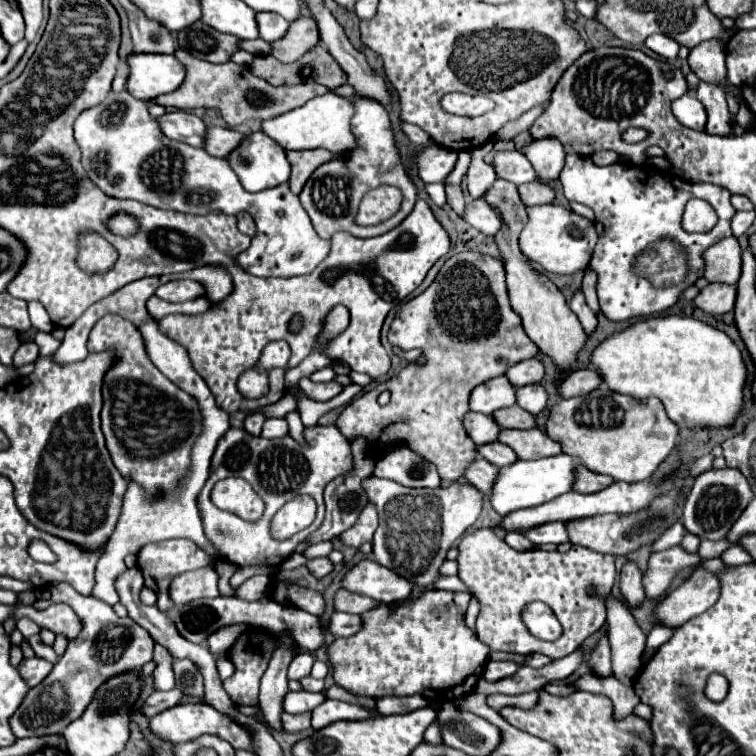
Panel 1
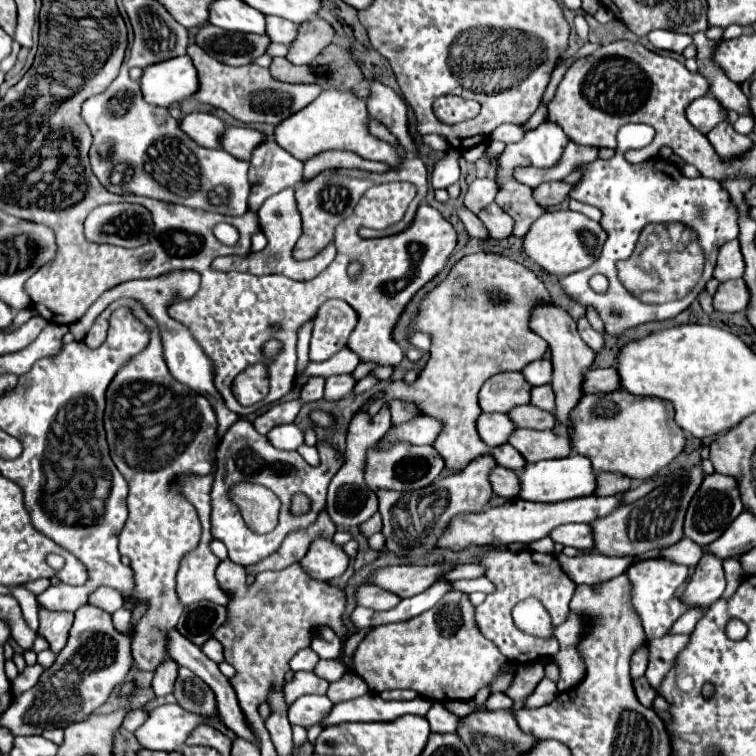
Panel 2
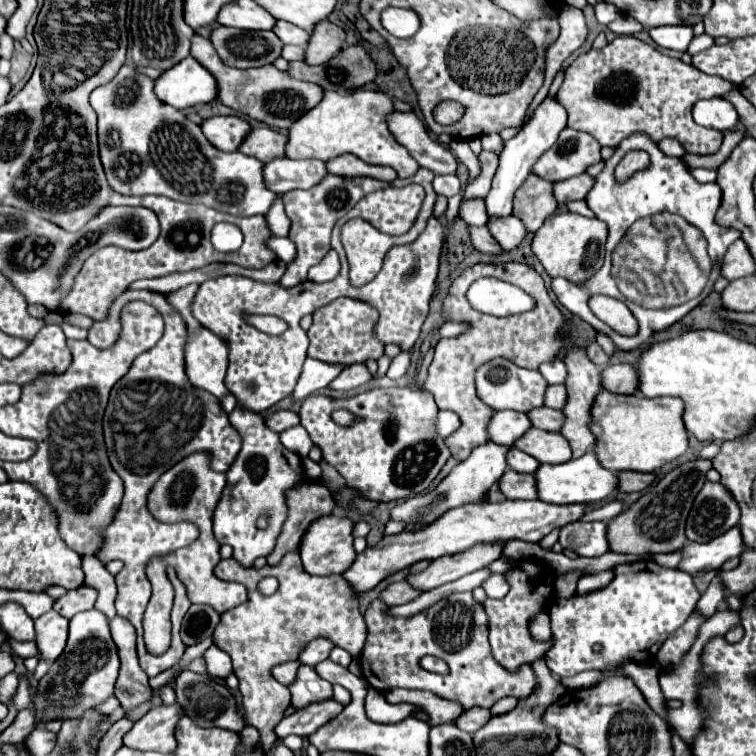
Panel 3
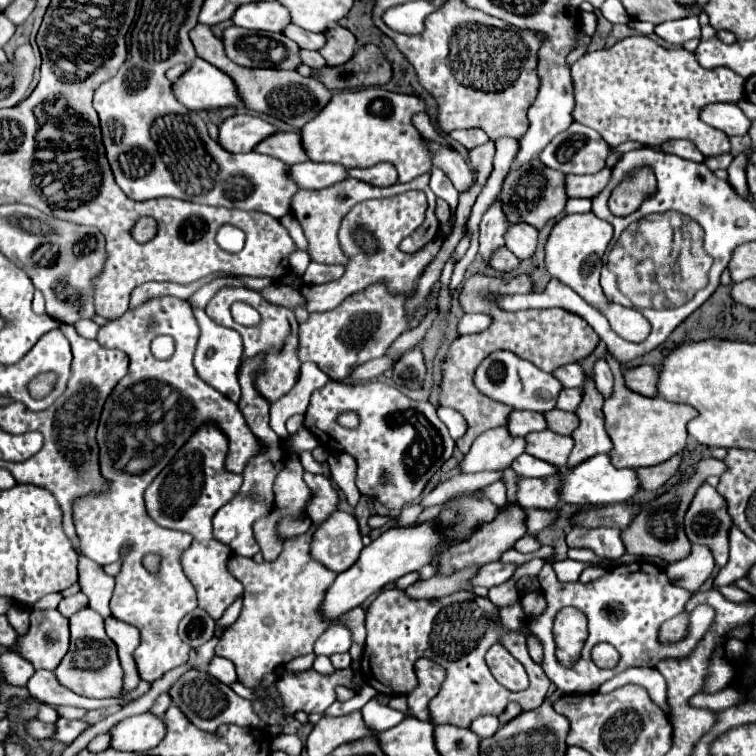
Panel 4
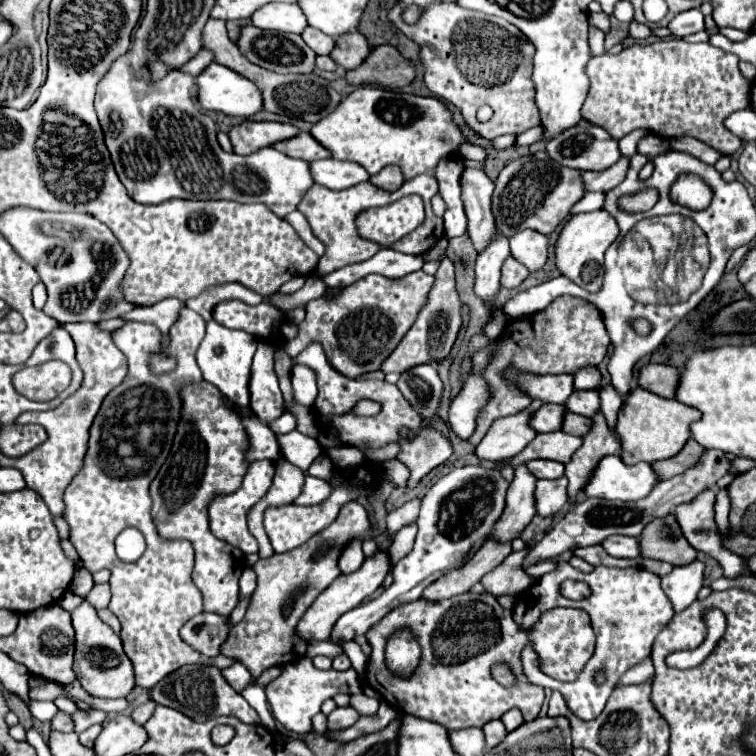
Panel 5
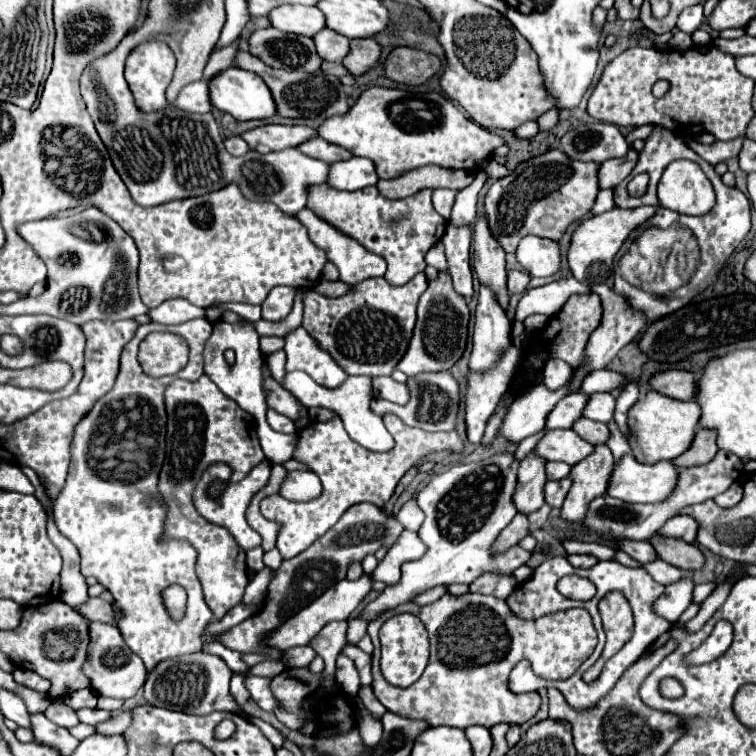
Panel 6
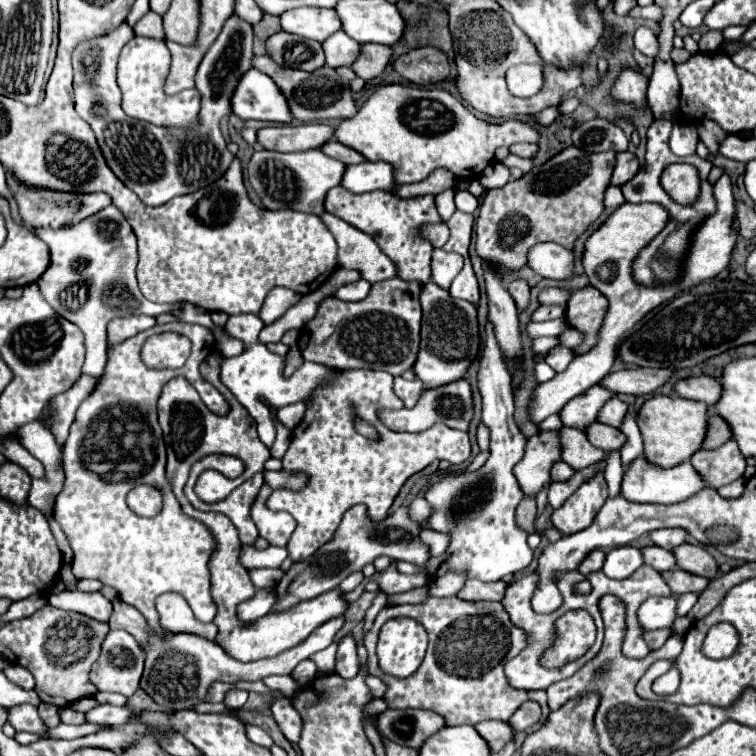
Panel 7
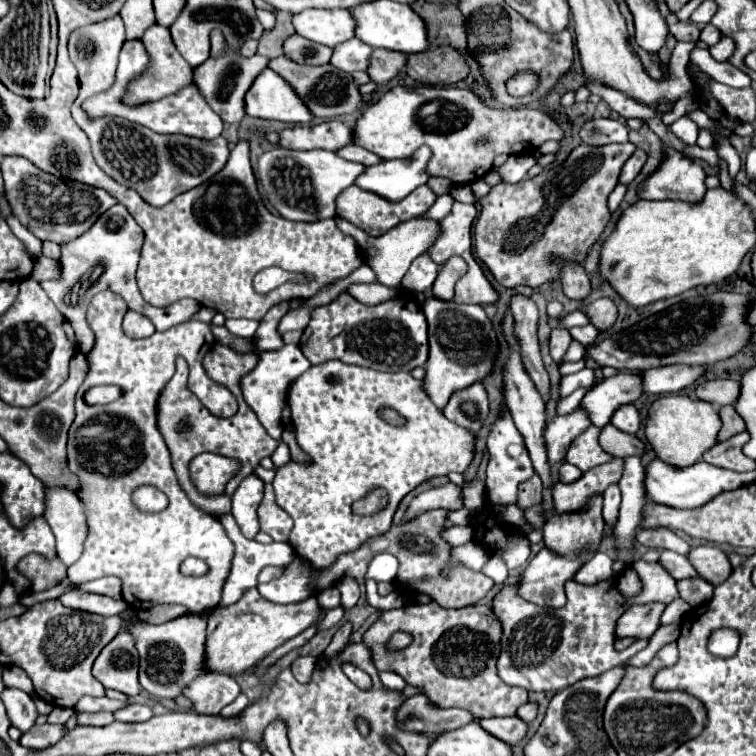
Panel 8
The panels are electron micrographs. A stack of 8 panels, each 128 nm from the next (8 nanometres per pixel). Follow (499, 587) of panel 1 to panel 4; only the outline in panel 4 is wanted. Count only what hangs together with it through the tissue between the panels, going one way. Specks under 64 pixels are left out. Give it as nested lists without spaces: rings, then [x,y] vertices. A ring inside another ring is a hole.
[[[520,604],[500,608],[500,618],[502,618],[502,626],[504,628],[522,632],[522,628],[524,628],[524,610],[522,610]],[[494,644],[486,654],[486,664],[492,676],[508,690],[520,692],[529,686],[528,676],[520,662],[500,644]]]

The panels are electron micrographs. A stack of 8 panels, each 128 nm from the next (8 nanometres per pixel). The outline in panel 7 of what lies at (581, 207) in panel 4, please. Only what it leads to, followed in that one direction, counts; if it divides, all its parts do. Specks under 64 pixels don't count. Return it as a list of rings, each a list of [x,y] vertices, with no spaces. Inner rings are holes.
[[[608,186],[606,198],[604,198],[606,208],[618,208],[618,206],[622,206],[624,202],[626,202],[626,200],[624,200],[624,196],[622,196],[620,186]]]

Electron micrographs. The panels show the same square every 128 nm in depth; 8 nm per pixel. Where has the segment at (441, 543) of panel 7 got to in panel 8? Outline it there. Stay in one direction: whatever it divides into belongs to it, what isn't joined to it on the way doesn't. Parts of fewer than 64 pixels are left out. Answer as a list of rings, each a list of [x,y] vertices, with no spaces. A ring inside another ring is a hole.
[[[466,524],[466,526],[450,526],[450,528],[446,528],[444,538],[446,538],[452,546],[466,544],[466,542],[472,540],[472,528],[470,528],[470,524]]]

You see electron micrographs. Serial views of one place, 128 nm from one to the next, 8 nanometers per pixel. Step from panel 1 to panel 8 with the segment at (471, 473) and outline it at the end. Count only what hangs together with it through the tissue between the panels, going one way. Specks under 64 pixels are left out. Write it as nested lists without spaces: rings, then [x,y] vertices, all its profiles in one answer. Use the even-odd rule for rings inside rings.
[[[614,458],[608,464],[596,466],[590,472],[582,474],[582,478],[572,482],[572,484],[558,482],[554,486],[554,508],[556,508],[556,514],[584,510],[592,496],[598,496],[610,484],[620,482],[622,472],[624,472],[624,460],[622,458]]]

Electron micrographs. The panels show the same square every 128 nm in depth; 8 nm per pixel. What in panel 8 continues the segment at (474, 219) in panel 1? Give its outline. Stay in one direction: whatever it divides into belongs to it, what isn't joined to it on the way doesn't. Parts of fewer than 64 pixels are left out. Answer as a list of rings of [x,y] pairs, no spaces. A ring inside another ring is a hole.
[[[566,262],[562,266],[562,272],[560,272],[560,280],[562,280],[562,288],[564,288],[564,294],[572,300],[584,300],[590,296],[592,292],[592,284],[590,284],[590,278],[588,274],[584,272],[584,268],[580,264],[574,264],[574,262]]]

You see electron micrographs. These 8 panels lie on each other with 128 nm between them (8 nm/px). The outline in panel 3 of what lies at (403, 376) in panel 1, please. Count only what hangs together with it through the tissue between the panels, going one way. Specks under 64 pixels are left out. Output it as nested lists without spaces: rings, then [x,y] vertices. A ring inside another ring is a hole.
[[[510,262],[510,264],[476,264],[472,268],[466,268],[462,272],[462,276],[456,278],[448,290],[448,296],[444,300],[444,320],[468,322],[470,330],[458,338],[438,342],[436,352],[434,352],[434,362],[428,370],[428,380],[424,384],[424,390],[434,396],[440,410],[452,410],[460,416],[462,426],[458,432],[454,432],[452,436],[446,438],[446,444],[448,444],[452,456],[458,462],[462,462],[476,448],[476,444],[484,444],[488,440],[486,428],[488,428],[488,420],[492,418],[492,408],[488,408],[476,396],[476,384],[474,384],[476,368],[480,364],[484,364],[486,360],[504,356],[518,366],[526,366],[526,368],[536,370],[540,364],[554,360],[564,350],[564,346],[566,346],[564,344],[566,318],[550,300],[540,274],[526,264]],[[480,276],[494,276],[498,280],[504,280],[508,284],[522,288],[526,294],[530,294],[538,302],[538,306],[530,312],[514,314],[514,316],[506,316],[506,318],[476,312],[466,300],[466,290],[468,290],[470,282],[478,280]]]

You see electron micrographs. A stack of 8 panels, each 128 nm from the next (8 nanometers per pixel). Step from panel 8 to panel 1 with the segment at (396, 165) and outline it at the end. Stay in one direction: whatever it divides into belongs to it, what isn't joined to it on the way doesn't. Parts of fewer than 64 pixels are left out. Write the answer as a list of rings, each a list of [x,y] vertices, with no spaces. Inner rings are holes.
[[[264,132],[246,138],[228,156],[228,162],[248,192],[268,190],[290,178],[290,162],[284,148]]]

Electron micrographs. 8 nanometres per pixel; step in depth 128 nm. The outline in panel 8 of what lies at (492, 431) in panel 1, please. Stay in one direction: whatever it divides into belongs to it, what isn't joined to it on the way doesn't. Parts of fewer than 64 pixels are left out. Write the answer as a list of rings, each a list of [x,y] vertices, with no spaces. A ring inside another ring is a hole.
[[[616,374],[604,378],[602,384],[594,386],[582,400],[582,406],[588,410],[592,424],[602,428],[610,422],[612,414],[626,404],[636,402],[644,394],[640,386],[640,374]]]

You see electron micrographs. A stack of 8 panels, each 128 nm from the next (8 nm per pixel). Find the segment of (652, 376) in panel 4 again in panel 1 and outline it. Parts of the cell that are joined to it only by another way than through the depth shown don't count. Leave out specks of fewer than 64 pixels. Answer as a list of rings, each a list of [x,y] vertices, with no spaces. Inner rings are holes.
[[[572,370],[570,374],[564,376],[564,382],[560,384],[560,394],[564,398],[582,396],[582,394],[596,390],[596,386],[600,386],[600,384],[602,384],[602,380],[596,370]]]

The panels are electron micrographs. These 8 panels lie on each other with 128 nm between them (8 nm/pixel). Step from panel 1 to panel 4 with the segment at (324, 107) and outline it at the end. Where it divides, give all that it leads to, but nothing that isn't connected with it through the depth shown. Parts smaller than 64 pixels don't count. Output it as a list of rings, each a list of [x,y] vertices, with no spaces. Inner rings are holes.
[[[370,86],[362,90],[340,90],[332,96],[328,106],[300,130],[302,144],[306,154],[314,162],[338,162],[346,168],[370,168],[380,162],[390,162],[398,170],[398,182],[410,182],[416,176],[430,172],[432,168],[432,152],[412,124],[412,116],[418,112],[426,112],[426,102],[416,96],[388,92],[380,86]]]

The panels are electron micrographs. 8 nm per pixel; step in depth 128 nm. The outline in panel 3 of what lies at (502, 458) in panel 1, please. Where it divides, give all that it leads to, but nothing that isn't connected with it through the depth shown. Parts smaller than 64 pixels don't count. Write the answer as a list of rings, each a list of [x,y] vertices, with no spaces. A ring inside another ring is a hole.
[[[512,448],[512,450],[508,452],[508,466],[510,466],[512,470],[516,470],[516,472],[524,472],[524,474],[526,474],[526,472],[536,472],[536,470],[526,470],[526,468],[538,468],[540,462],[538,462],[536,458],[524,454],[522,450]]]

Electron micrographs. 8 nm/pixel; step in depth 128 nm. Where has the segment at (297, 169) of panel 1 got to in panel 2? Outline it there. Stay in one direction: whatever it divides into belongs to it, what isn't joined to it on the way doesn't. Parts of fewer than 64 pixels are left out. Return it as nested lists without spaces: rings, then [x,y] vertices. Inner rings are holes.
[[[330,150],[330,152],[322,152],[314,158],[310,158],[308,162],[304,162],[304,178],[310,180],[316,174],[320,174],[324,170],[332,170],[332,168],[356,168],[356,170],[368,170],[368,172],[388,172],[390,170],[388,164],[364,160],[354,152]]]

